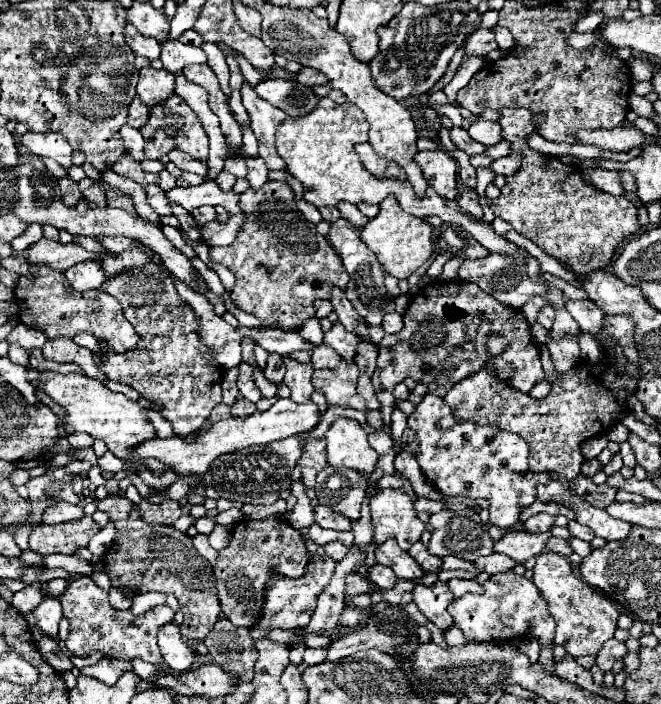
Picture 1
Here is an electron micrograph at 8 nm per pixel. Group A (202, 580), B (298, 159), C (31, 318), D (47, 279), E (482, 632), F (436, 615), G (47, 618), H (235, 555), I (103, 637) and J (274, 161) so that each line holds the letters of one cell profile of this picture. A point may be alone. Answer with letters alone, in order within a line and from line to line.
A
B
C D
E
F
G
H
I
J

